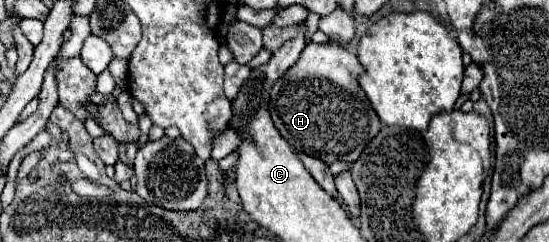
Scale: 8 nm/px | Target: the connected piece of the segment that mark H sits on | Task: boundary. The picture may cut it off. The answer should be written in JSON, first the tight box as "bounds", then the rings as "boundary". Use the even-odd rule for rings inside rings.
{"bounds":[268,43,382,163],"boundary":[[[308,43],[302,51],[298,63],[290,67],[272,87],[268,111],[272,115],[272,121],[280,135],[300,153],[306,153],[310,157],[322,159],[324,163],[334,161],[348,161],[354,163],[364,147],[376,137],[382,125],[378,125],[378,117],[374,109],[370,107],[364,91],[358,85],[358,75],[364,73],[364,67],[360,65],[358,57],[350,53],[348,49],[340,45],[316,45]]]}

